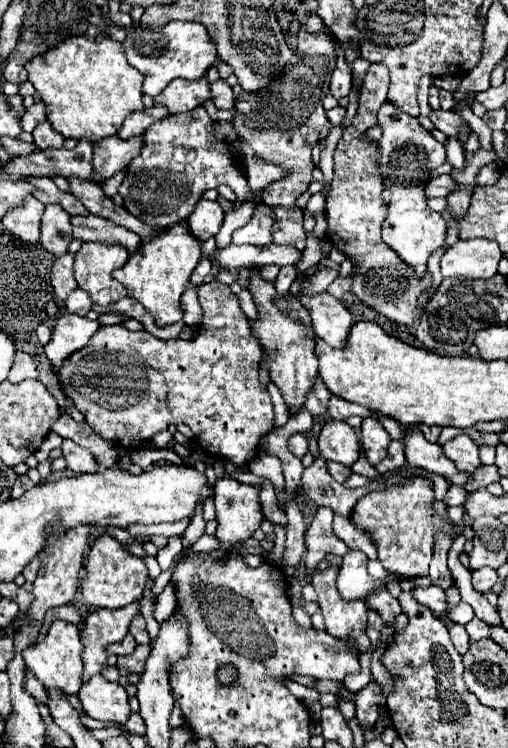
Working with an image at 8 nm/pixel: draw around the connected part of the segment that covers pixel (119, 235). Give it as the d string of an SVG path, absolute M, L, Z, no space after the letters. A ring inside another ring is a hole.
M73 216L73 238L81 242L101 242L101 244L117 244L125 246L129 252L135 252L141 244L141 238L123 228L113 224L111 220L103 220L101 216Z

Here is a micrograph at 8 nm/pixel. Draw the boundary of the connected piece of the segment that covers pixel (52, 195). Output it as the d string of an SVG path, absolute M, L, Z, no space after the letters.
M27 176L27 182L35 184L35 198L39 198L43 204L49 204L49 202L59 204L65 210L71 210L75 204L79 204L79 200L75 200L75 196L71 196L69 192L61 192L51 178Z

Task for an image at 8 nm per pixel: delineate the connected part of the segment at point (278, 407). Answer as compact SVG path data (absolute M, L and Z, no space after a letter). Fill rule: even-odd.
M269 381L267 384L267 391L269 392L271 396L271 401L273 404L273 409L274 409L274 426L276 428L284 426L290 415L287 412L287 406L283 400L283 397L281 396L281 392L273 384L273 382Z

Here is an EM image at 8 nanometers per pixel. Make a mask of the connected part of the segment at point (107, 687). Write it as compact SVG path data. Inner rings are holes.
M101 674L93 676L87 684L81 686L79 700L87 716L101 722L125 724L131 714L125 688L115 682L107 682Z

